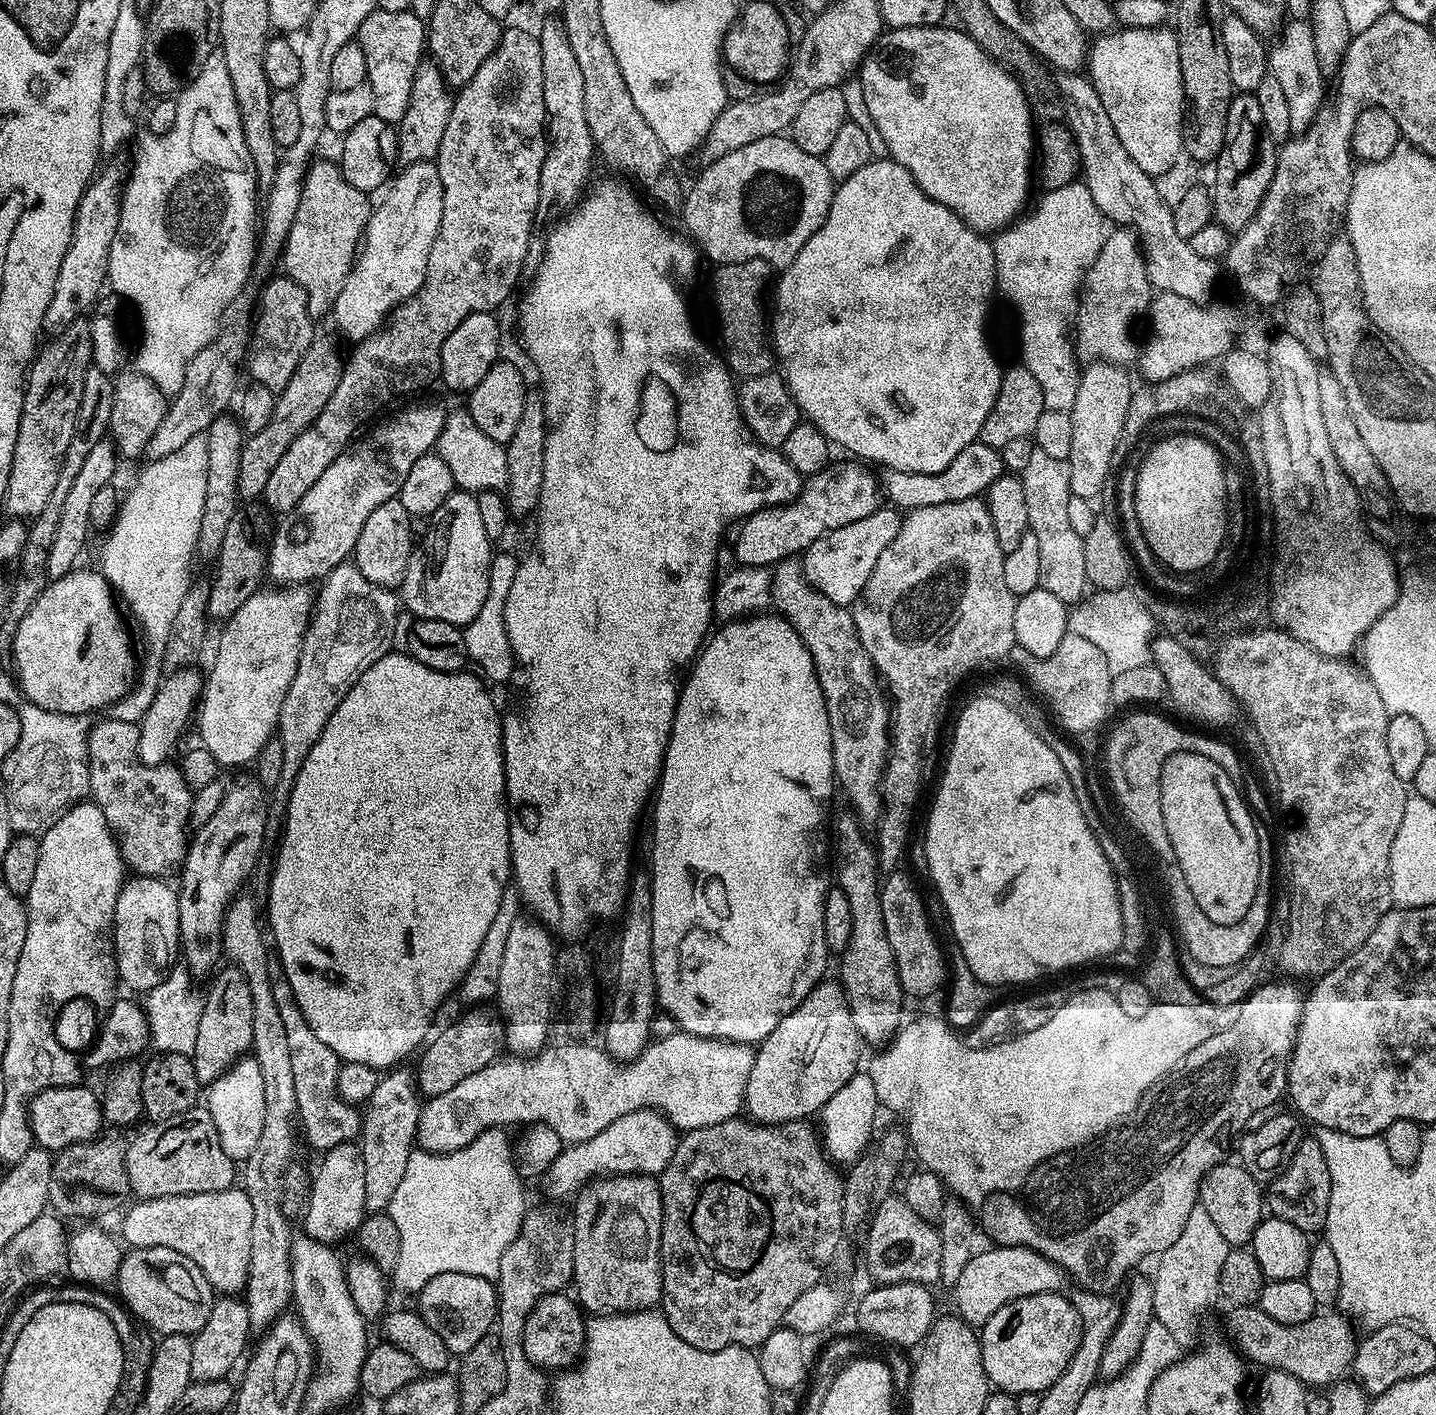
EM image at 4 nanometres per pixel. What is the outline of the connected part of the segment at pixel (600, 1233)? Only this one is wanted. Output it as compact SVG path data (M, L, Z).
M605 1176L584 1185L574 1197L576 1212L572 1216L574 1226L574 1256L571 1283L576 1284L575 1299L581 1309L588 1314L623 1314L626 1312L642 1312L652 1310L661 1303L664 1294L662 1270L660 1269L660 1239L664 1229L664 1207L660 1193L660 1181L655 1176Z

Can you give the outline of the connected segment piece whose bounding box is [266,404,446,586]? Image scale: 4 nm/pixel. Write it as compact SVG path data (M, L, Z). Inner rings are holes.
M416 404L413 408L390 417L385 424L378 425L369 436L361 435L342 454L338 454L338 458L326 466L322 478L310 486L310 491L303 496L302 502L298 502L294 510L279 517L280 525L277 526L276 533L273 536L271 533L270 536L267 575L272 575L276 579L273 581L280 586L307 585L312 582L308 580L323 581L329 572L345 563L355 553L358 534L362 534L366 518L370 518L370 514L374 514L382 502L397 499L402 482L406 482L406 474L410 474L414 462L435 449L438 434L442 434L445 415L445 409L440 409L436 404Z

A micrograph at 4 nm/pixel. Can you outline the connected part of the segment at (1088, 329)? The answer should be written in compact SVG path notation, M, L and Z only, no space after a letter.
M1127 226L1113 227L1105 235L1102 250L1090 266L1074 312L1074 347L1077 357L1084 362L1135 365L1142 344L1139 339L1136 341L1132 333L1132 323L1149 311L1153 299L1154 289L1146 274L1144 254L1137 233Z

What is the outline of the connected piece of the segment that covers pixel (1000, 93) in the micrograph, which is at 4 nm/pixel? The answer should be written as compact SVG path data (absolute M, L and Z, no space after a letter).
M944 27L893 28L881 35L858 69L860 88L864 91L864 108L872 119L871 127L874 132L876 127L875 135L877 137L880 135L888 147L887 155L911 174L916 185L930 199L958 214L958 218L962 218L962 222L969 224L975 232L995 234L1017 219L1029 203L1028 187L1034 184L1034 117L1031 108L1028 107L1028 100L1024 97L1024 91L1020 89L1019 80L1003 64L997 64L988 53L983 52L978 42L970 39L967 32L959 27L956 27L957 29Z

